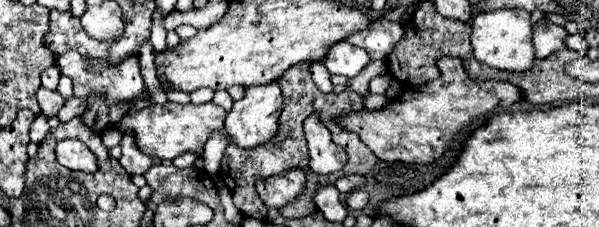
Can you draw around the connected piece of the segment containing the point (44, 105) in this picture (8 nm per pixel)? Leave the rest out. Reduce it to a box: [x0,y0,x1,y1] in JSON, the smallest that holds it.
[36,88,66,118]

